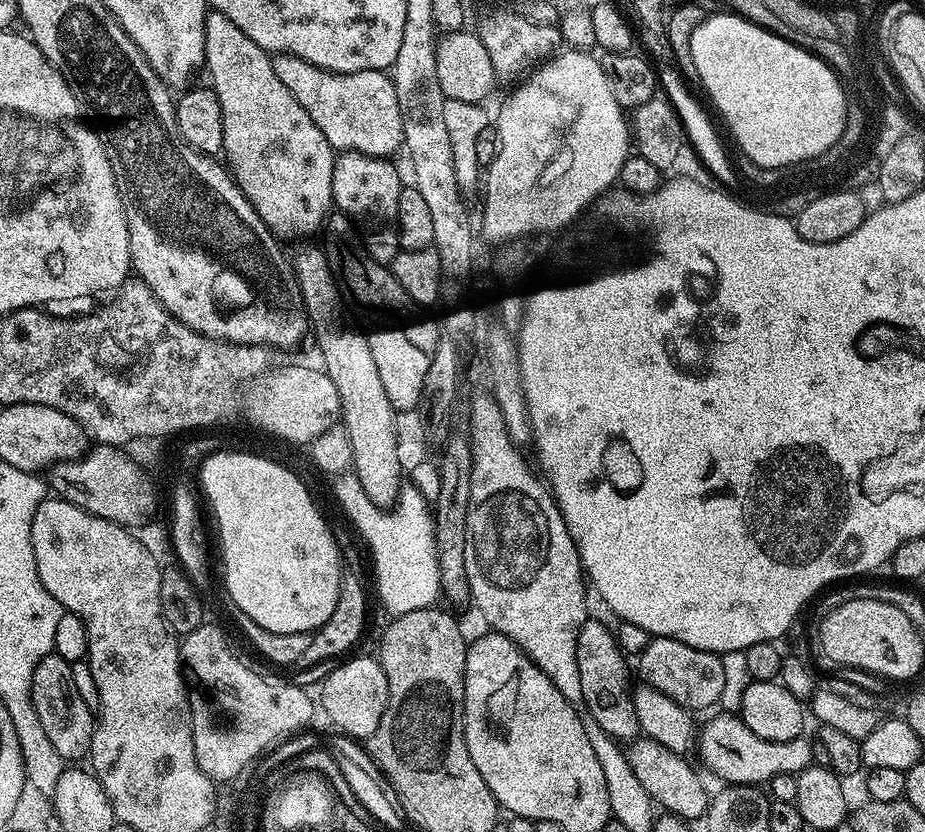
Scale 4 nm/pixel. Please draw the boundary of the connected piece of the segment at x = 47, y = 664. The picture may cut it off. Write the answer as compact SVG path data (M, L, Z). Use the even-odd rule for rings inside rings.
M53 654L42 658L42 662L38 662L38 666L34 669L32 700L34 710L38 712L39 721L42 722L43 732L50 738L51 745L61 755L62 760L80 762L83 756L85 759L92 751L97 717L90 710L90 706L86 706L86 702L82 702L82 694L78 694L78 689L74 687L72 665L66 662L66 658Z

